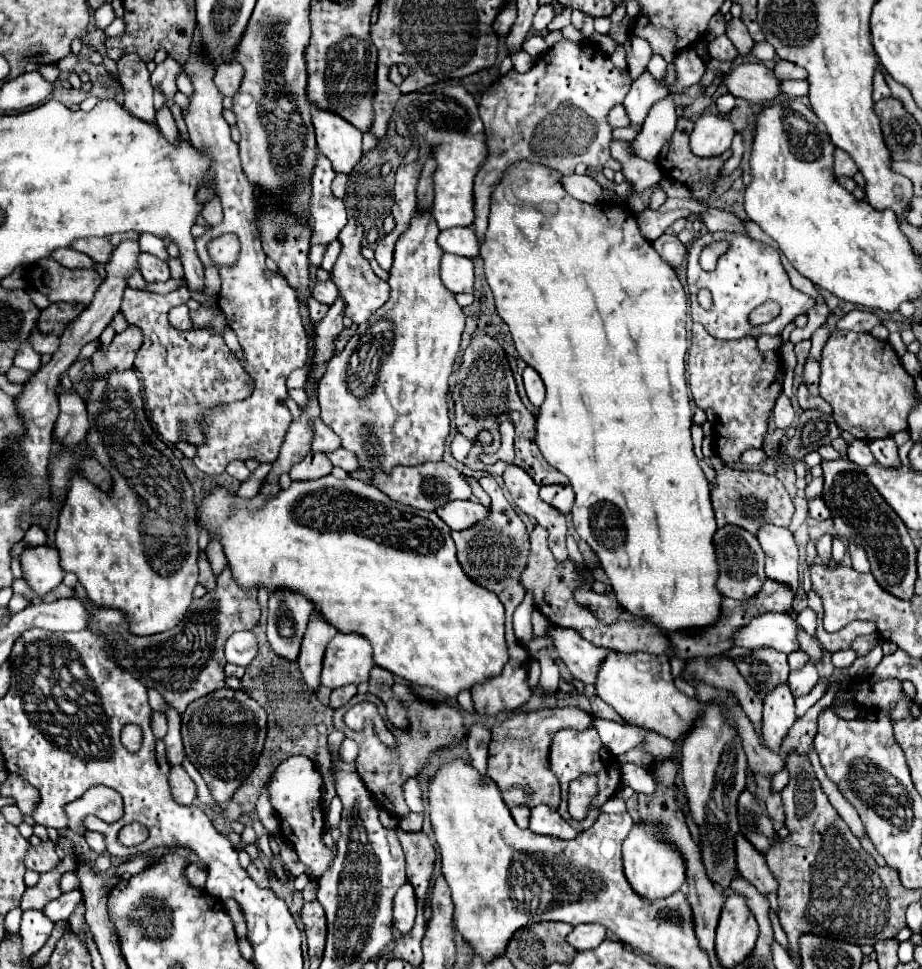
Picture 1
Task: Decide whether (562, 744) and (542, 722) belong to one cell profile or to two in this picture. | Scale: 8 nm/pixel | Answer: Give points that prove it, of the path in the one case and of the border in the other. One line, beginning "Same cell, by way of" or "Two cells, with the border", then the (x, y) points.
Two cells, with the border (561, 799), (559, 780), (552, 774), (550, 767), (547, 767), (547, 757), (549, 756), (552, 740), (559, 731), (565, 729), (586, 731), (594, 727)

